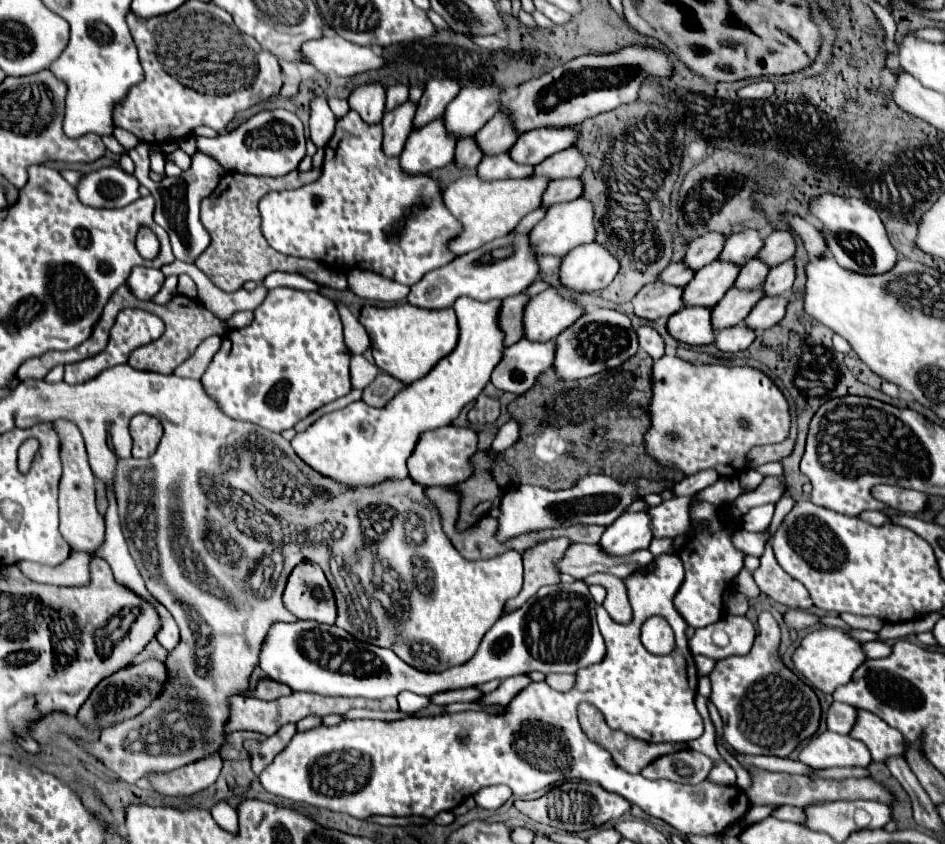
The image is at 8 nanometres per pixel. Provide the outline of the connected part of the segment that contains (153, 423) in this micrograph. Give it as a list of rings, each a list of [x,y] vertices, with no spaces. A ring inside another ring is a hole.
[[[136,414],[130,420],[130,436],[132,436],[132,456],[134,458],[148,458],[156,450],[156,444],[162,436],[162,424],[148,416],[148,414]]]

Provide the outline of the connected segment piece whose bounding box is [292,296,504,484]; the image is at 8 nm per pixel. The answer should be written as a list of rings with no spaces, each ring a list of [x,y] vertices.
[[[468,296],[458,298],[454,311],[458,316],[460,338],[452,354],[442,358],[424,378],[412,382],[384,408],[372,408],[362,400],[342,410],[324,414],[306,432],[296,434],[292,448],[314,470],[344,484],[376,484],[386,478],[404,478],[406,460],[416,446],[418,434],[448,426],[460,410],[474,402],[490,380],[492,370],[504,354],[504,332],[498,322],[502,300],[480,302]]]

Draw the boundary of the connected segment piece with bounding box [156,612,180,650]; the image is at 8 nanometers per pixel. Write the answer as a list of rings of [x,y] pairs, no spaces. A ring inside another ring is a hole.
[[[162,612],[162,616],[164,616],[164,628],[158,632],[156,640],[158,640],[166,650],[172,650],[172,648],[178,644],[178,640],[180,640],[178,628],[176,628],[176,622],[174,622],[166,612]]]

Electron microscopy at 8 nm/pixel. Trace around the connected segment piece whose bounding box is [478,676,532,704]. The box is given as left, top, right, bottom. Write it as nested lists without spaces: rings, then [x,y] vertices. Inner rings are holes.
[[[514,676],[504,680],[494,692],[486,694],[484,698],[480,698],[480,704],[508,704],[520,690],[524,690],[524,686],[528,686],[532,680],[528,676]]]

